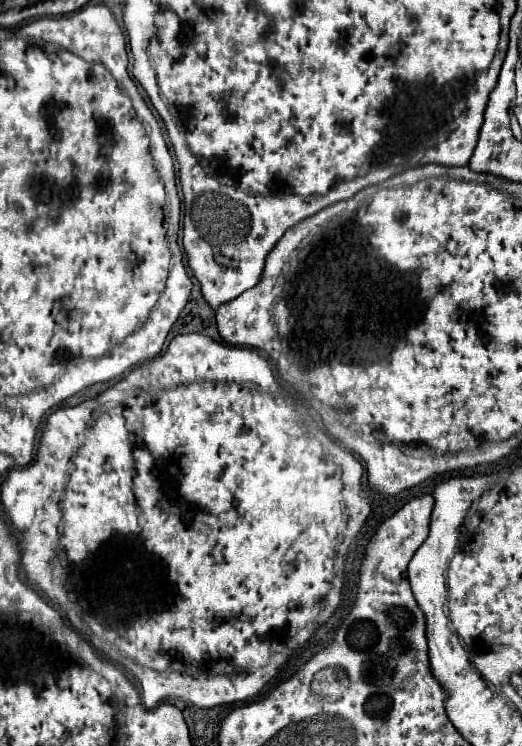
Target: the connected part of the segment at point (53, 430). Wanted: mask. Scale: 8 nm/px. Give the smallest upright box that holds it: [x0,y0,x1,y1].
[2,334,370,708]

